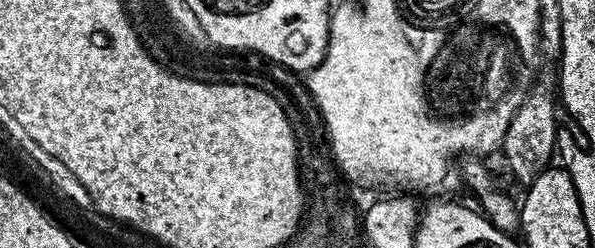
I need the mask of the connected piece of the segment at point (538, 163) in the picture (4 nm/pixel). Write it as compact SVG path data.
M539 77L512 116L508 132L500 147L500 154L506 157L506 166L514 173L514 178L518 182L534 182L551 165L554 137L558 134L557 128L554 127L554 102L556 106L555 79Z

